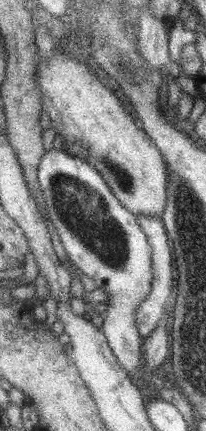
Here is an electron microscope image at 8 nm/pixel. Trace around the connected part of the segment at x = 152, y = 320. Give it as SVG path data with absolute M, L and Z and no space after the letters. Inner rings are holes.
M140 216L137 217L137 222L141 231L144 232L151 249L151 268L153 275L149 292L145 295L144 300L136 305L136 312L134 312L134 323L137 333L142 341L144 341L156 330L156 323L159 323L160 318L164 316L166 301L168 301L170 291L172 291L172 249L170 249L170 240L164 231L160 217Z

